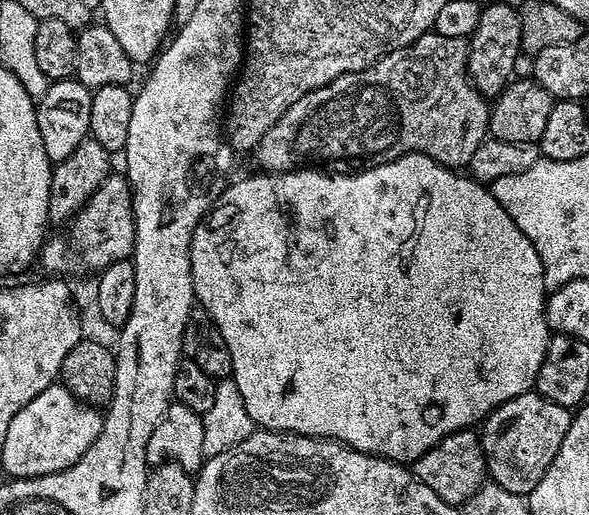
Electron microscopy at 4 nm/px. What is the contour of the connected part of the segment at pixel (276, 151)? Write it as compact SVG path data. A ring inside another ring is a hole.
M433 30L424 33L420 38L413 40L408 47L397 48L395 52L388 52L385 56L381 56L372 67L365 68L359 72L344 74L332 81L331 84L320 86L316 90L304 94L304 98L292 102L292 106L288 106L288 110L284 110L280 122L276 122L276 126L272 126L272 130L268 130L268 134L264 134L264 138L260 138L257 148L252 153L252 159L262 167L259 169L266 174L271 172L297 172L313 165L310 164L313 160L318 163L315 165L325 166L335 173L353 174L398 160L401 156L407 156L409 152L419 152L428 158L432 158L437 164L444 165L446 168L455 170L465 169L472 162L472 154L476 154L476 150L480 150L480 146L488 138L491 109L487 97L481 96L470 82L470 75L468 74L469 49L469 43L461 36L445 36Z

